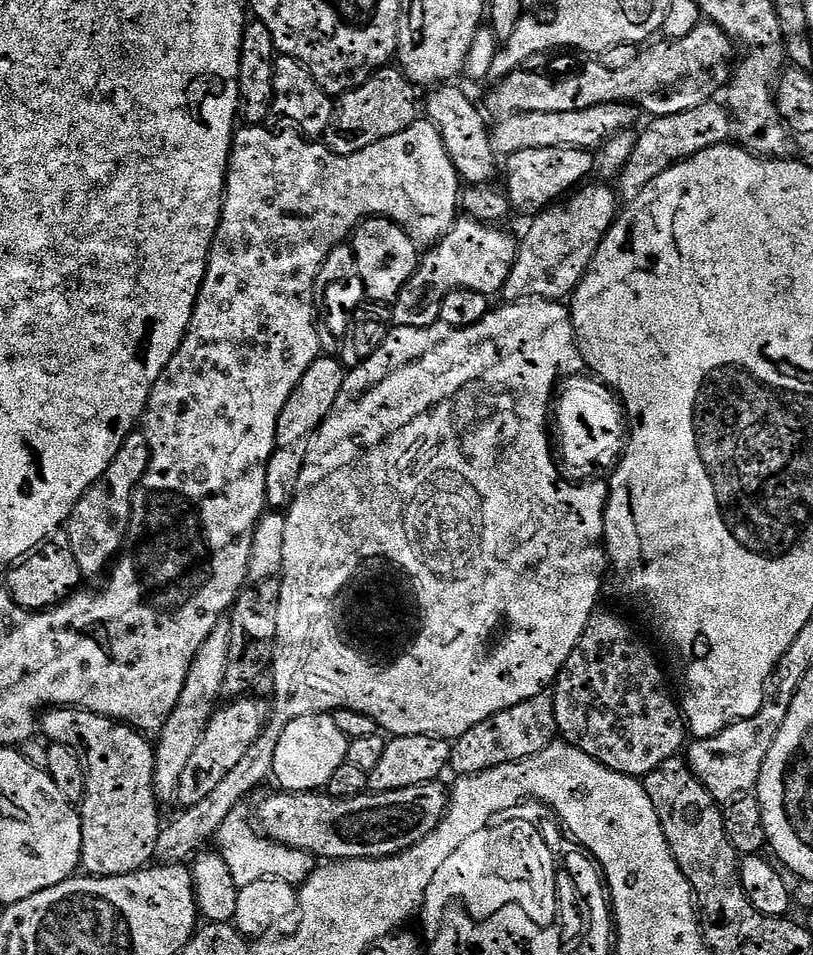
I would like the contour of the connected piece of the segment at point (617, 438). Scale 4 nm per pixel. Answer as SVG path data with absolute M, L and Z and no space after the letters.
M584 378L573 379L568 382L573 384L565 383L559 389L560 440L558 436L558 444L566 462L585 465L591 470L596 465L596 460L604 464L604 460L612 460L612 452L616 452L616 448L626 448L626 413L611 388L595 379L592 379L593 381L580 379Z

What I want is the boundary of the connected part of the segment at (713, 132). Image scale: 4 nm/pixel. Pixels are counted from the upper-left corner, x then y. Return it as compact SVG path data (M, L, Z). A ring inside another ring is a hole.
M709 102L694 110L686 110L682 114L670 114L651 121L652 125L645 130L640 141L634 144L620 176L619 191L625 192L629 198L635 198L649 188L661 174L681 160L689 160L700 152L710 150L719 144L729 143L734 136L734 117L723 103Z

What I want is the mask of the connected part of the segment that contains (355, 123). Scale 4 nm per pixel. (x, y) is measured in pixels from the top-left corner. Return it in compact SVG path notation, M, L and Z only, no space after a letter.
M384 70L373 75L361 88L345 92L339 97L338 107L334 112L334 123L330 129L332 151L340 156L353 156L374 147L375 144L383 144L385 140L391 140L416 123L417 89L403 71L388 71Z

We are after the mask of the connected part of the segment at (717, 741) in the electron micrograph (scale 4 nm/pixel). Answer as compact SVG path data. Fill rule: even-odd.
M755 719L740 721L724 728L715 738L711 740L695 741L693 748L687 749L687 759L690 761L692 772L706 786L708 793L722 806L729 805L742 797L751 795L760 783L761 771L764 768L763 753L758 753L758 723Z

